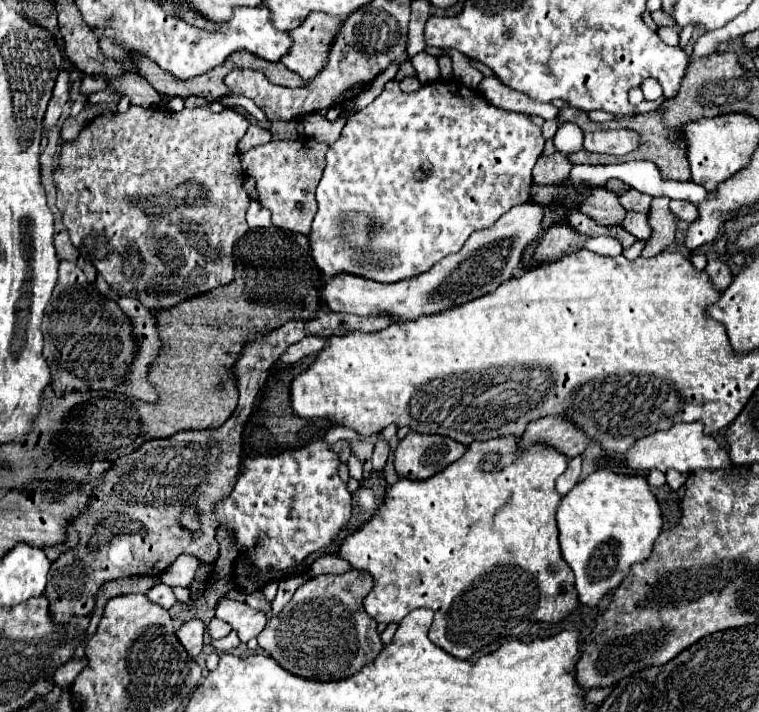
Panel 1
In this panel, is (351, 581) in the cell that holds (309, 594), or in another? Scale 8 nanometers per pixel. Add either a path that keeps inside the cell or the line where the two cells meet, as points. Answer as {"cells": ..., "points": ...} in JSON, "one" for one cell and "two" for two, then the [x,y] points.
{"cells":"one","points":[[318,593]]}

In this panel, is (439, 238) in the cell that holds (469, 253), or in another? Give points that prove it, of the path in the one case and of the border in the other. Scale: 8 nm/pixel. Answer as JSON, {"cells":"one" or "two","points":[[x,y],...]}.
{"cells":"two","points":[[432,266],[441,262],[442,258],[459,252],[460,248],[466,243],[466,240],[474,232],[483,229]]}

